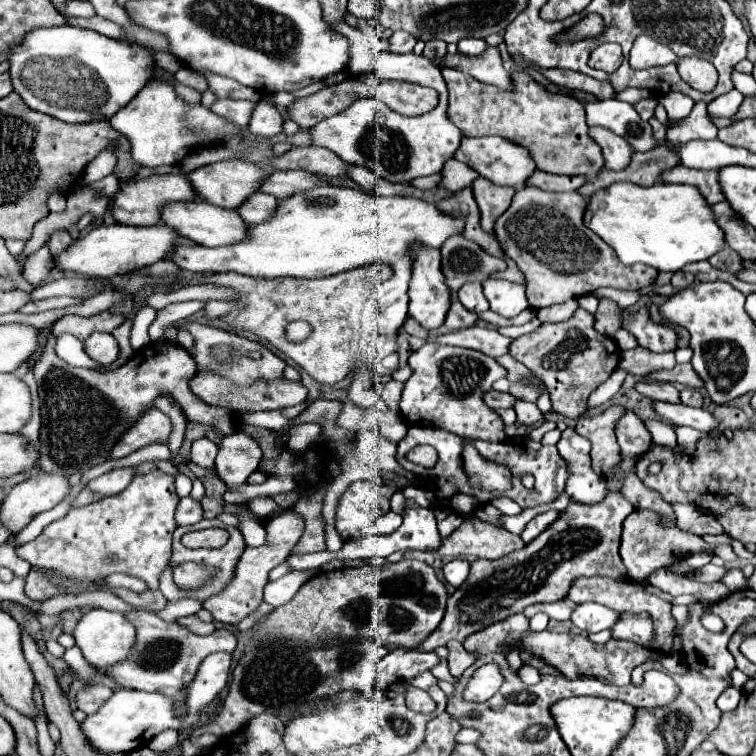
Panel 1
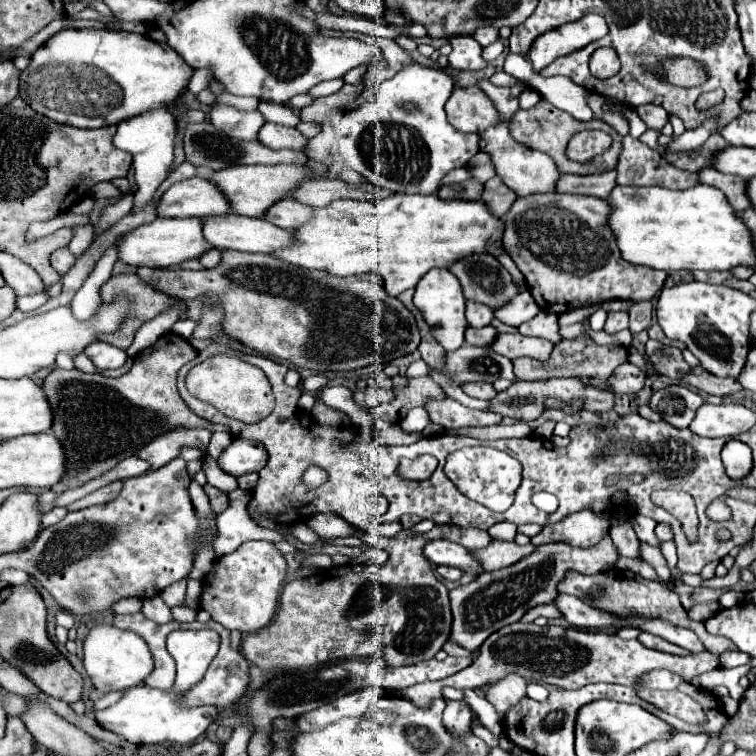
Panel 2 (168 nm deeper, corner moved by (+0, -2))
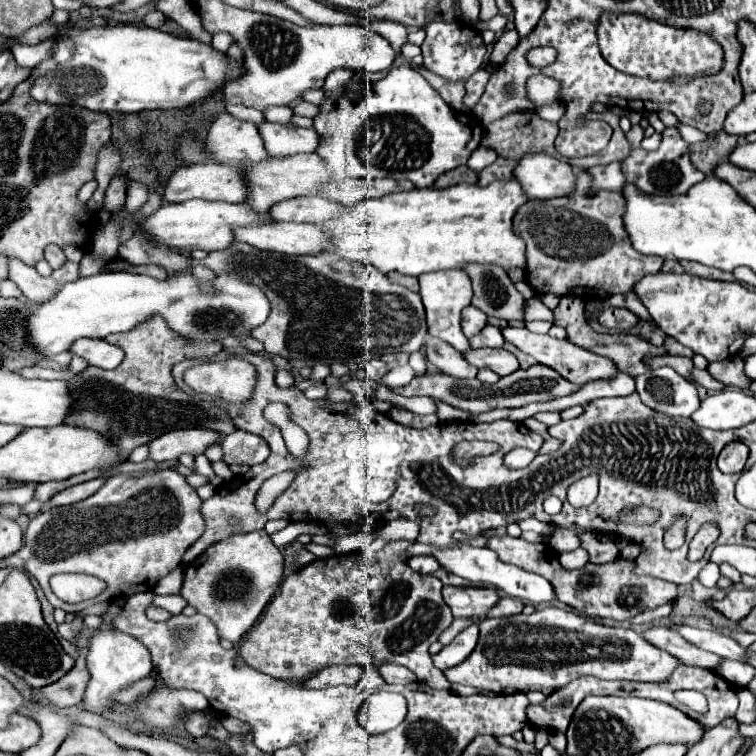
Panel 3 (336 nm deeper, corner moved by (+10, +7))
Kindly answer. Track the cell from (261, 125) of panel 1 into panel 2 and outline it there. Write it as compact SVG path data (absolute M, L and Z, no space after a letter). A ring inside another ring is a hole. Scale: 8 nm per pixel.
M265 123L259 131L259 141L265 147L271 149L293 149L305 153L307 139L295 129L295 127L285 127L285 125L275 125L275 123Z

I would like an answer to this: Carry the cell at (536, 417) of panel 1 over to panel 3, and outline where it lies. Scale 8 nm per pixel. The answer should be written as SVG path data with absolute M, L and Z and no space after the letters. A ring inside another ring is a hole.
M533 364L527 370L515 370L509 376L499 378L495 384L483 384L477 378L473 380L453 380L451 376L437 374L437 376L415 376L407 386L395 388L401 396L431 396L435 400L445 400L447 404L453 404L455 408L467 410L469 414L481 414L493 408L519 408L531 402L549 402L561 396L569 396L579 390L577 384L569 384L567 380L561 380L553 368L545 368L541 364Z

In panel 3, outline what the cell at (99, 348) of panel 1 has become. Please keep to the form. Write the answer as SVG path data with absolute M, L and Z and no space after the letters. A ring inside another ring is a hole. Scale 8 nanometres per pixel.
M81 338L73 344L71 352L75 352L77 356L85 358L89 364L105 368L105 370L113 370L121 364L123 360L123 350L119 346L113 346L105 340L89 340L89 338Z

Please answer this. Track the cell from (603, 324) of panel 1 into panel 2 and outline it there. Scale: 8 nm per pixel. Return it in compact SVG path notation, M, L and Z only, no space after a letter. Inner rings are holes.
M617 311L617 313L609 313L607 317L607 323L605 323L605 331L607 333L617 333L617 331L623 331L629 327L629 315L625 311Z

